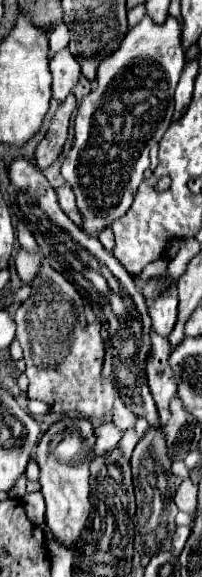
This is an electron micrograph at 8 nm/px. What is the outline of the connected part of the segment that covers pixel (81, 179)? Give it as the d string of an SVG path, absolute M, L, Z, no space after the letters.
M144 16L144 20L138 22L138 24L124 36L122 44L120 44L108 58L104 58L104 60L100 62L98 72L96 72L96 86L92 88L92 92L90 92L88 96L82 98L82 102L80 102L80 106L78 106L76 120L74 120L74 144L72 144L68 156L66 156L64 164L62 164L62 176L64 176L64 180L70 184L70 188L72 188L74 194L76 194L76 204L78 204L78 210L80 210L80 214L82 214L82 230L84 230L88 236L98 238L98 234L100 234L104 228L108 228L114 220L122 218L122 216L128 212L128 208L132 206L134 194L136 194L140 182L144 180L146 168L150 166L150 158L148 158L150 146L158 144L158 140L164 136L166 128L168 128L170 122L172 122L172 114L174 114L174 88L176 88L176 84L178 84L178 78L180 78L180 74L182 74L182 68L184 68L184 50L182 50L182 46L180 46L180 26L178 26L178 22L176 22L172 16L170 16L170 20L166 20L166 24L150 24L150 18Z

